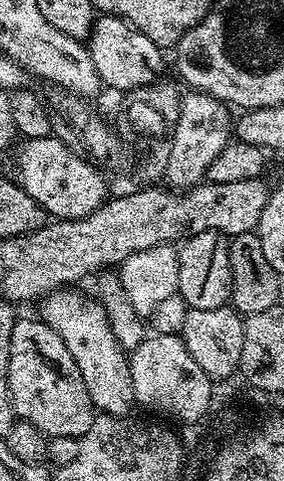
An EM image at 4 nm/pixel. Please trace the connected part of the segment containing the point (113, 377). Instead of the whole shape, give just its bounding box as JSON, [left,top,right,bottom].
[39,287,137,417]

